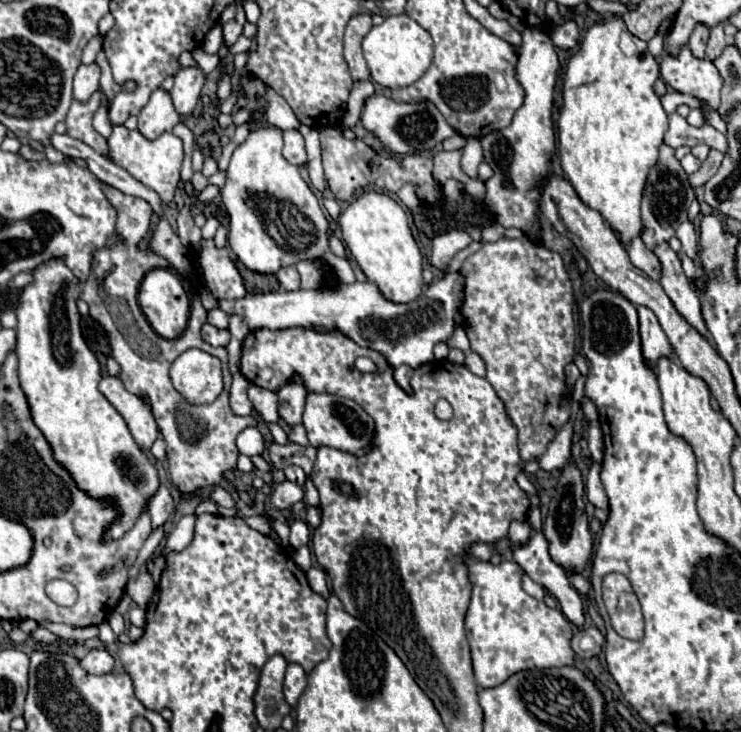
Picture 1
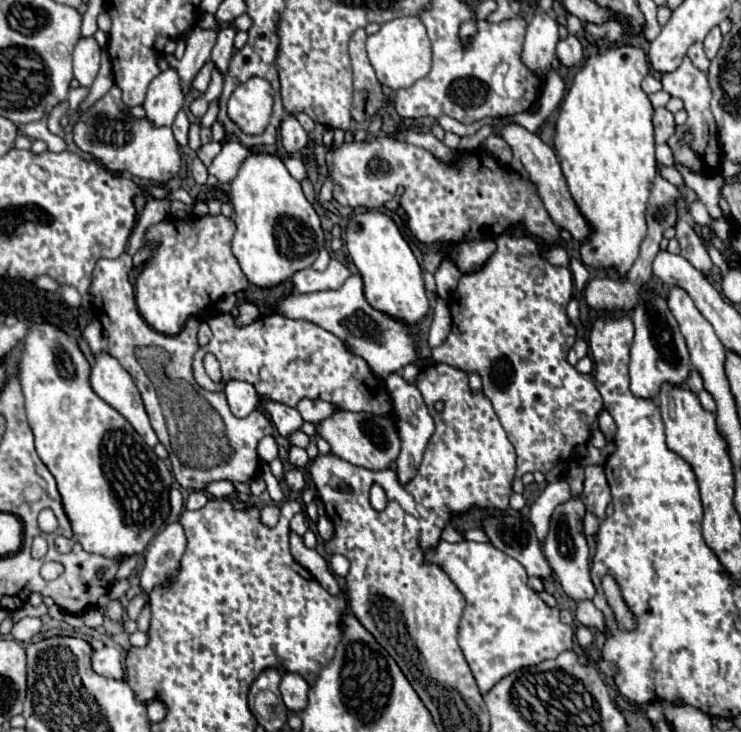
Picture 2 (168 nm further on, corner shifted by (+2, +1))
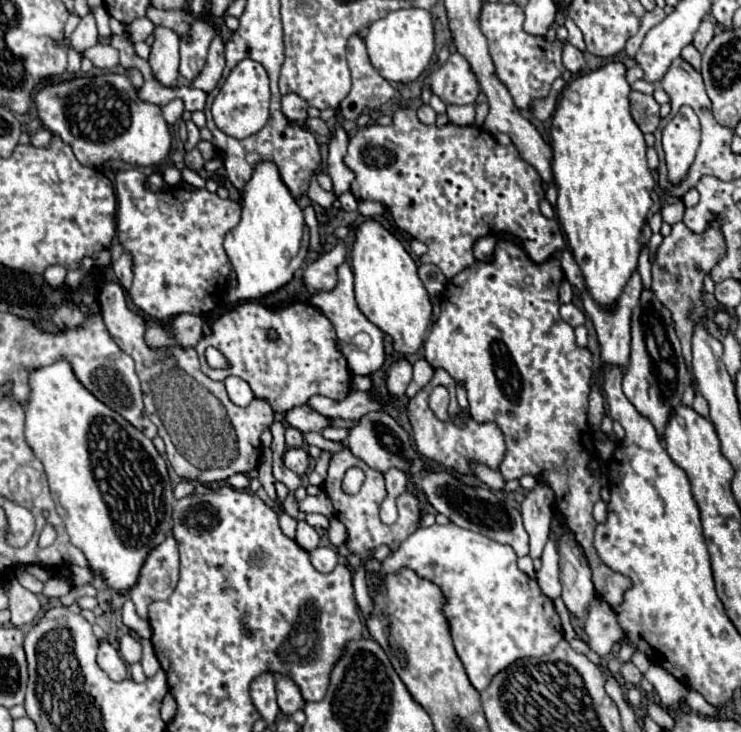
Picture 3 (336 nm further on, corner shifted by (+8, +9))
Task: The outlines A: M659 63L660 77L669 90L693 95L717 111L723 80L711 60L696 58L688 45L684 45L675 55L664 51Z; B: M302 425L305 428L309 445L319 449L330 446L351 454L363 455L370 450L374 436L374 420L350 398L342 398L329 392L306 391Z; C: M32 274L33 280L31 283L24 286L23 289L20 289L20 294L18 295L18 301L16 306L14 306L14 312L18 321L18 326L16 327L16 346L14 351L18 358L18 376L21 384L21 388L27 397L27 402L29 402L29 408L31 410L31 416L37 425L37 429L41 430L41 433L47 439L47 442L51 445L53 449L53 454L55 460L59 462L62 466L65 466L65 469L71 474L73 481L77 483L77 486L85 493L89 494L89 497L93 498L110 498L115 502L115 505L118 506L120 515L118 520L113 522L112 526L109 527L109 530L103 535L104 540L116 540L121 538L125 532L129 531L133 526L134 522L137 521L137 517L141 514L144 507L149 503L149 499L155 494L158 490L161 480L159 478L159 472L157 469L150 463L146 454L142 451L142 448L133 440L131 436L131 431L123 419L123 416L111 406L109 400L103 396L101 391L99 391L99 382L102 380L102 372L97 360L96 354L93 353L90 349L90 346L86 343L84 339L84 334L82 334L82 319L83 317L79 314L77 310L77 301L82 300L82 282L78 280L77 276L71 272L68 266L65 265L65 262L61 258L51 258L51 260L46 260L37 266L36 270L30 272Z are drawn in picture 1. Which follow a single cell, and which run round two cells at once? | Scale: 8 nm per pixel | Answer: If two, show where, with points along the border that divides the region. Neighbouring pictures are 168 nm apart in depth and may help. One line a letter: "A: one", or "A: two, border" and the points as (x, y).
A: one
B: one
C: one

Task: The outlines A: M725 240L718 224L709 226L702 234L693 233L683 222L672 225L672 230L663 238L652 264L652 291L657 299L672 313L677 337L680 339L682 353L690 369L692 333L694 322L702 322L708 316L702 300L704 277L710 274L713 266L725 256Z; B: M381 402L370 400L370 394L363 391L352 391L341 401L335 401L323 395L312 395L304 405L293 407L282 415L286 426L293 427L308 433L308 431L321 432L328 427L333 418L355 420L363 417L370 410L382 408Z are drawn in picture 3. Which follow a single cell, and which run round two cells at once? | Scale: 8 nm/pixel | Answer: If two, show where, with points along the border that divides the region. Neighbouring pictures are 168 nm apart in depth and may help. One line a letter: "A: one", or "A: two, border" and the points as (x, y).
A: one
B: two, border (305, 404), (317, 411), (329, 420)

